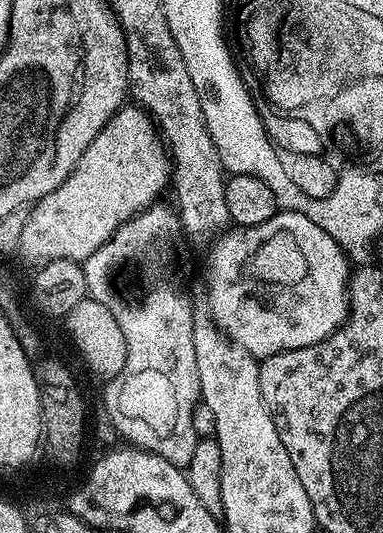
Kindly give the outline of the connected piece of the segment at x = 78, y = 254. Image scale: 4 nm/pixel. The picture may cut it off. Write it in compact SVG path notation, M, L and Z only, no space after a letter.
M135 103L125 104L98 131L94 143L65 181L27 210L19 256L35 263L54 259L83 263L109 241L122 223L157 204L160 192L169 188L171 179L170 154L152 115Z

